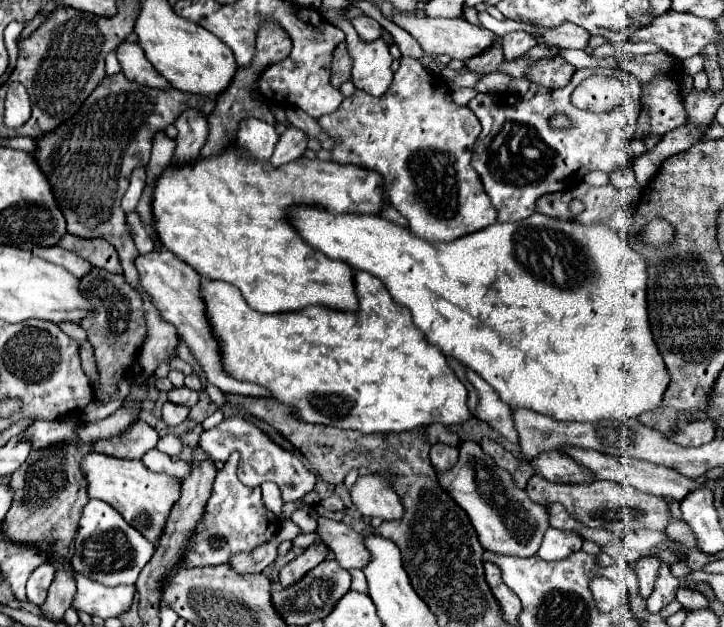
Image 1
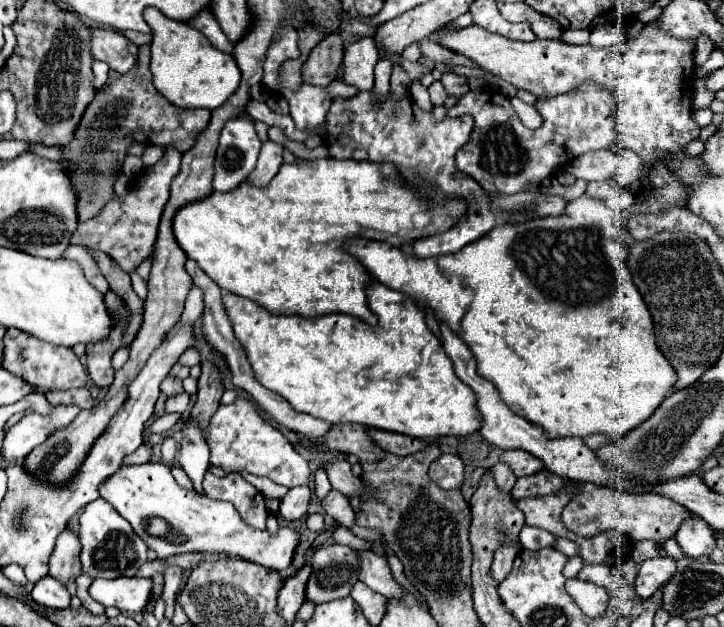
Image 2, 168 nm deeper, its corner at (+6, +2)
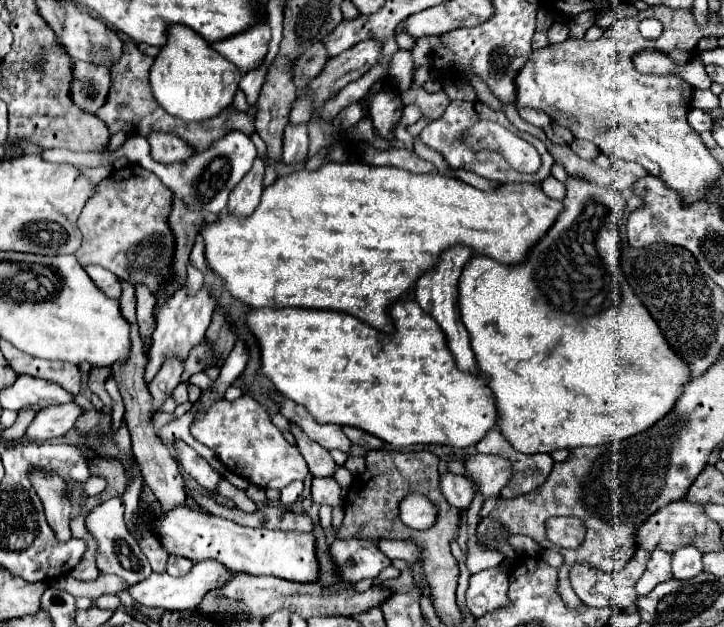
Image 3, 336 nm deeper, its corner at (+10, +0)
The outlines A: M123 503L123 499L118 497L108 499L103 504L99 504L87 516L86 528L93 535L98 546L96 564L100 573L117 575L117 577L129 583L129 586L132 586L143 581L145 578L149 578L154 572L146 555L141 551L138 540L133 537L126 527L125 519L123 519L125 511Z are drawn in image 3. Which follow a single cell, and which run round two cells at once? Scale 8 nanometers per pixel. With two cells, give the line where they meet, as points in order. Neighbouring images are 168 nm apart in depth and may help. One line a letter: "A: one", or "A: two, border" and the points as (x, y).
A: one

